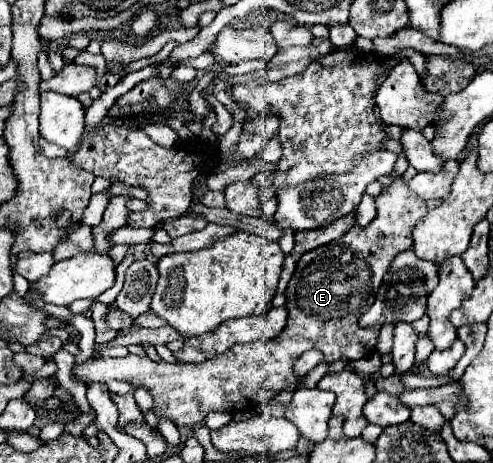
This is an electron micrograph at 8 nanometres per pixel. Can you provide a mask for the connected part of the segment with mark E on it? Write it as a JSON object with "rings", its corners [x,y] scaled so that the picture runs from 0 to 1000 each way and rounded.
{"rings":[[[815,384],[799,389],[787,406],[775,406],[771,423],[763,428],[763,471],[742,488],[718,488],[710,501],[702,501],[690,518],[677,518],[661,531],[649,531],[633,544],[621,544],[609,553],[600,587],[580,622],[580,665],[584,665],[584,700],[572,713],[568,726],[556,734],[531,734],[531,739],[507,739],[507,743],[483,743],[458,756],[454,765],[442,765],[426,778],[414,778],[406,786],[341,786],[341,782],[312,782],[300,769],[276,769],[260,765],[252,773],[183,773],[170,786],[154,786],[146,795],[146,812],[170,829],[178,825],[223,825],[223,821],[247,821],[264,825],[280,838],[304,842],[312,860],[308,890],[325,903],[345,903],[357,920],[398,920],[410,916],[422,890],[491,890],[519,881],[523,873],[540,873],[560,851],[584,842],[596,847],[609,838],[609,816],[592,803],[596,782],[609,773],[613,760],[637,752],[657,765],[657,778],[665,786],[706,773],[706,778],[730,778],[746,773],[763,756],[763,734],[771,721],[771,708],[730,708],[726,687],[759,657],[763,631],[771,622],[771,609],[779,600],[779,587],[791,579],[791,566],[803,549],[836,536],[836,492],[848,484],[848,475],[868,458],[864,436],[852,432],[852,423],[840,423],[832,406],[824,406],[824,393]]]}

